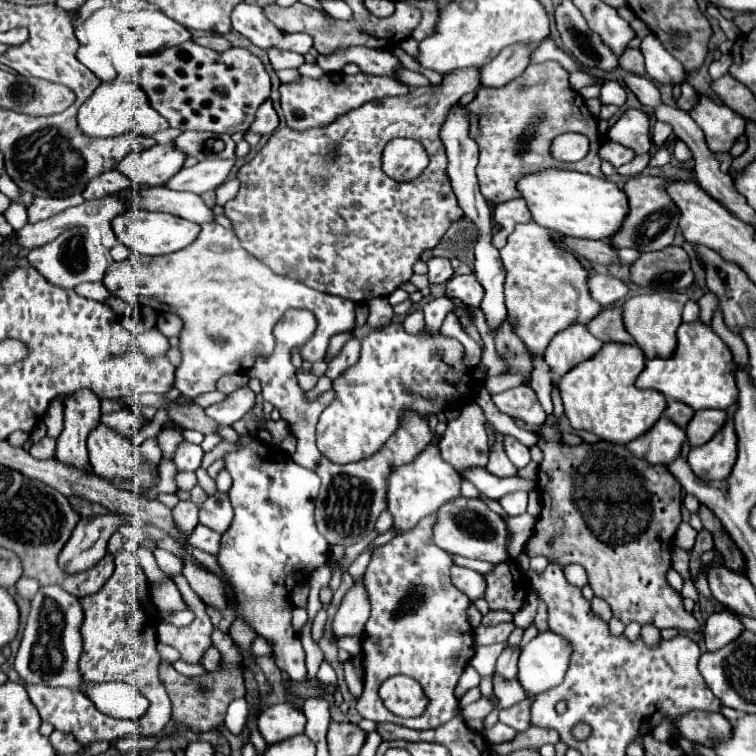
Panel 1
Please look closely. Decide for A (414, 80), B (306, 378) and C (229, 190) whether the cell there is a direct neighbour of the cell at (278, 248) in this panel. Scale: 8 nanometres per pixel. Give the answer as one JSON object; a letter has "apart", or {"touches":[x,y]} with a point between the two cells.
{"A":{"touches":[419,86]},"B":"apart","C":{"touches":[237,192]}}

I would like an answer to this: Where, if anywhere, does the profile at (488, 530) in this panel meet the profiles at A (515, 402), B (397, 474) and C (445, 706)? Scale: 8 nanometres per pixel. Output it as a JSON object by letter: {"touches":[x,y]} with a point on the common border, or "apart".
{"A":"apart","B":{"touches":[447,501]},"C":{"touches":[433,539]}}

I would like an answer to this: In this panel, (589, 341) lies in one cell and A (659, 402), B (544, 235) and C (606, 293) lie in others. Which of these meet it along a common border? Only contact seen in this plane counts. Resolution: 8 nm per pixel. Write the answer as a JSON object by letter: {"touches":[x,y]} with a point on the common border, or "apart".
{"A":{"touches":[580,363]},"B":{"touches":[549,344]},"C":"apart"}

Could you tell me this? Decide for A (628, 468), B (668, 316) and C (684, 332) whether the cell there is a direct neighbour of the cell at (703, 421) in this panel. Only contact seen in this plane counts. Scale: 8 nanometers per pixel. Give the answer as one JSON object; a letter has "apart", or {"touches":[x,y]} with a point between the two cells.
{"A":"apart","B":"apart","C":{"touches":[710,408]}}

